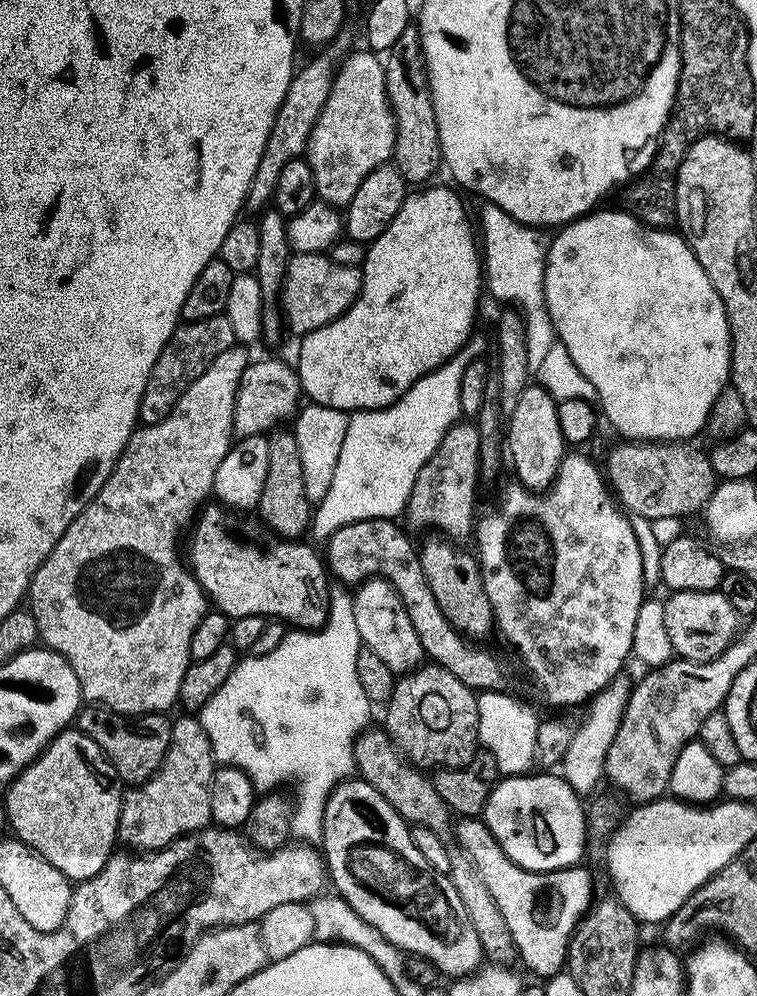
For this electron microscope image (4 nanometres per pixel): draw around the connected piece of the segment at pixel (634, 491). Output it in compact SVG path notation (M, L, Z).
M682 440L620 443L624 444L616 444L608 452L606 484L625 513L641 515L651 522L660 518L686 518L688 514L699 513L714 494L718 477L705 449Z

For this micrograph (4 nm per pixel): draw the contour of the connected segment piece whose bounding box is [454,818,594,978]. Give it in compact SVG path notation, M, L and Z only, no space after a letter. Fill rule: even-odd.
M460 818L455 821L454 832L455 828L459 851L468 855L482 882L486 882L490 898L494 898L498 910L505 912L506 926L514 937L519 963L524 963L536 976L561 975L570 956L572 938L594 903L591 874L584 866L553 872L531 872L518 866L504 853L502 846L498 846L483 819Z

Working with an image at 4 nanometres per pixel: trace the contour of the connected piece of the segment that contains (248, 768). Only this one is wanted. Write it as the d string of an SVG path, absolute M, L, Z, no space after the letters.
M336 586L331 589L332 604L328 608L328 620L323 628L315 630L288 630L285 631L282 642L270 650L274 660L288 668L288 688L292 694L292 718L294 720L199 720L201 726L206 730L206 734L212 737L212 753L216 755L216 763L220 766L231 766L242 769L250 779L257 790L276 790L281 786L279 784L296 784L296 796L294 795L294 807L292 810L292 831L301 841L312 842L308 840L319 841L324 834L324 811L328 796L332 793L337 784L349 779L353 775L356 766L356 738L361 730L369 727L368 719L372 716L374 705L372 701L366 698L366 690L358 682L358 654L362 647L362 641L358 634L358 625L354 623L354 606L352 605L352 596L349 589L344 586Z

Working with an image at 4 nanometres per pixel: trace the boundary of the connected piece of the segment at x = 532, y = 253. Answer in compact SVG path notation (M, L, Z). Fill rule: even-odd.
M485 201L482 204L482 266L484 284L498 300L518 307L524 317L524 328L527 330L527 366L535 372L545 359L550 348L556 343L552 319L545 306L545 262L547 249L540 242L535 229L520 224L516 219L496 203Z

